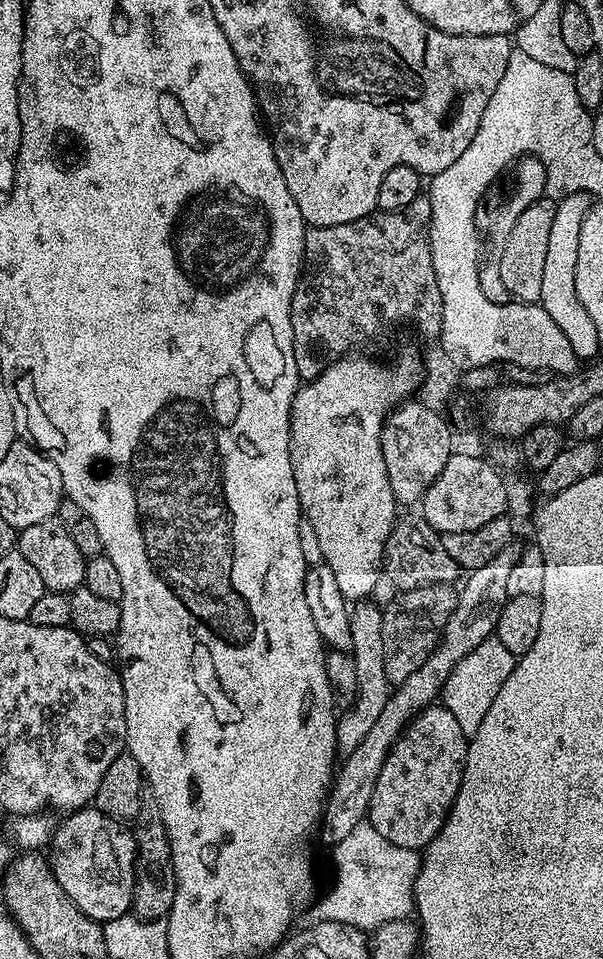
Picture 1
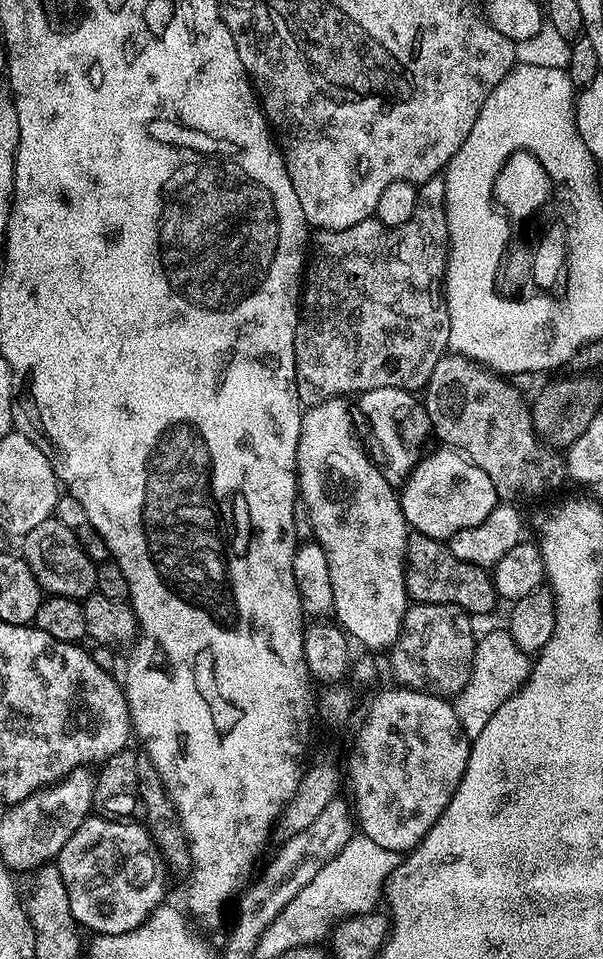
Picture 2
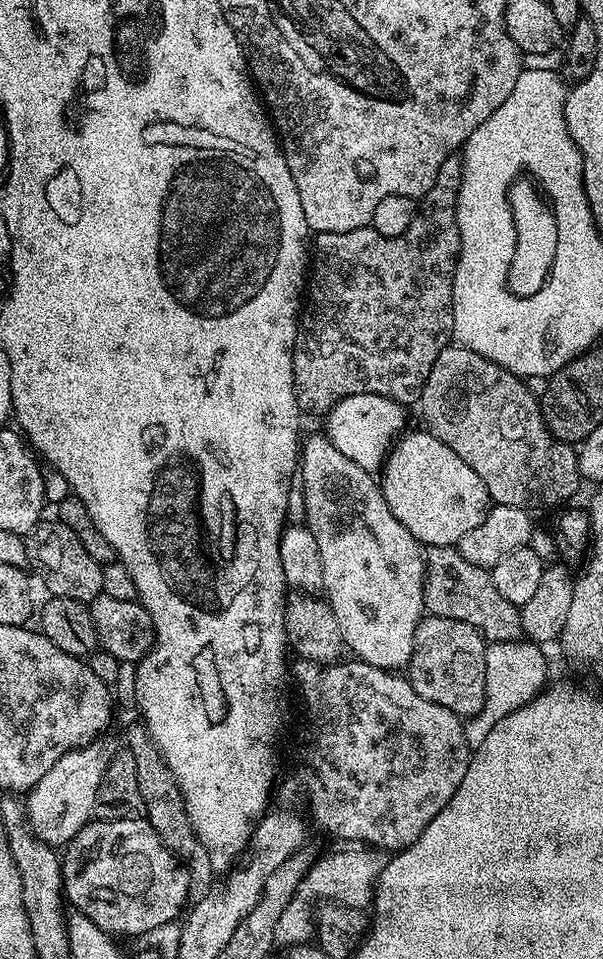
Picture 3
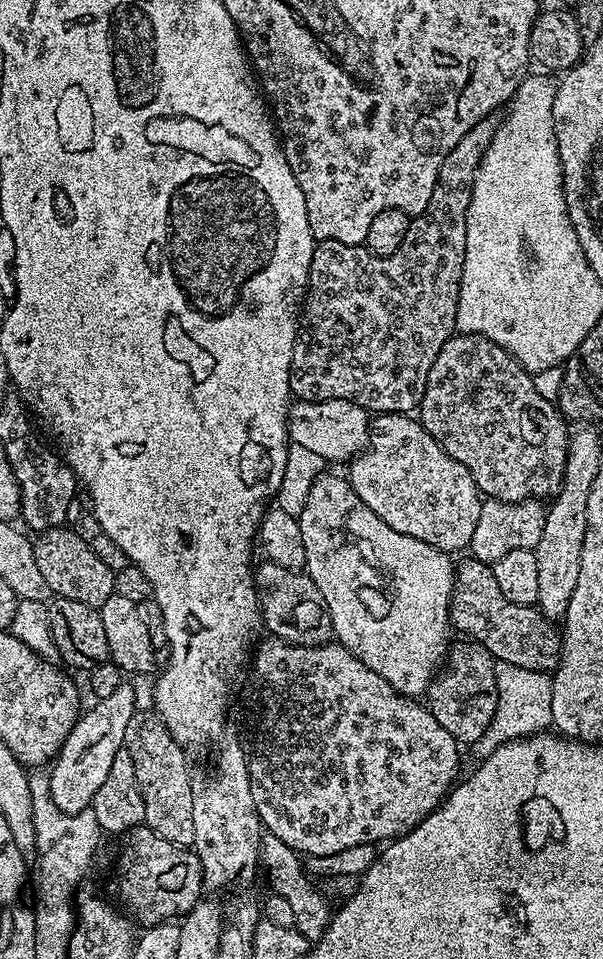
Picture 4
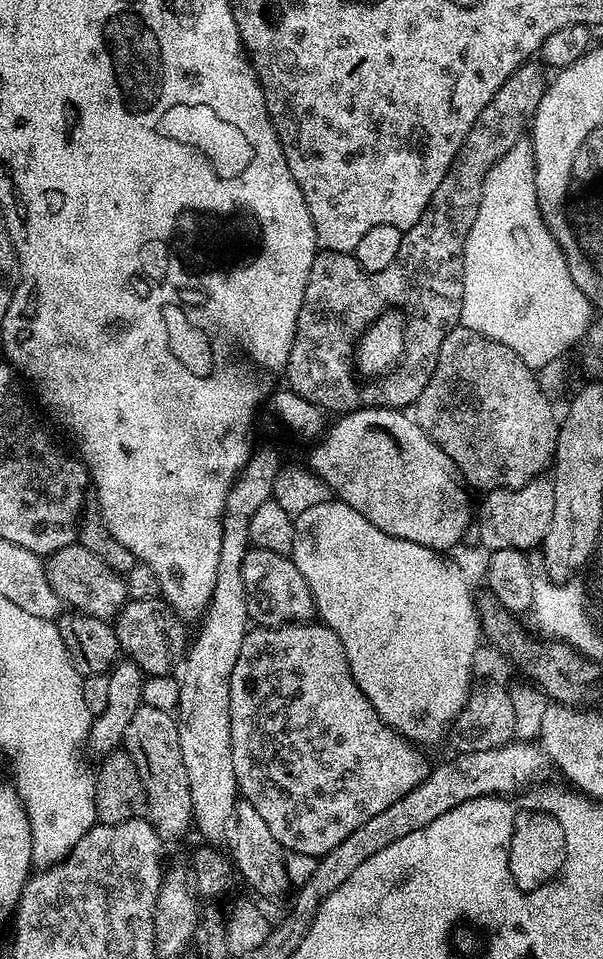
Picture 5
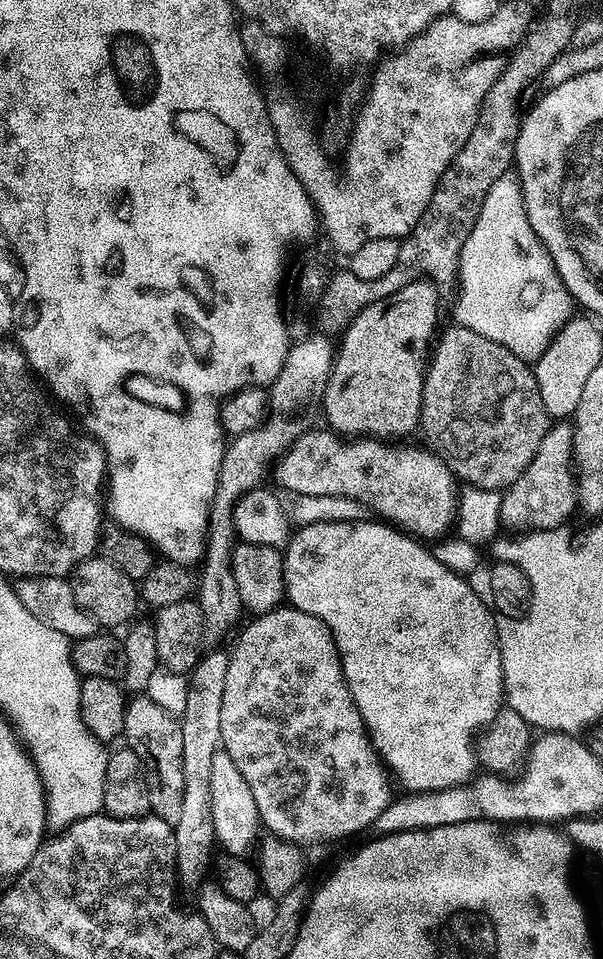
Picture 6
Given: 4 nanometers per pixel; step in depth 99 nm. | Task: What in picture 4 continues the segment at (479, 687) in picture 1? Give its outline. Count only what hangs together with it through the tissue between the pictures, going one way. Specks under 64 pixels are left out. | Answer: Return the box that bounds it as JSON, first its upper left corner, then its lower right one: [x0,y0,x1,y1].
[470,662,554,762]

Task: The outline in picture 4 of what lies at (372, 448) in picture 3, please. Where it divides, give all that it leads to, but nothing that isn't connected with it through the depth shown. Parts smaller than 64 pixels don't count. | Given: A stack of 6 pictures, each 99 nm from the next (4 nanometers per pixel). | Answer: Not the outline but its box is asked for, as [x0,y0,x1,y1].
[288,400,370,462]

